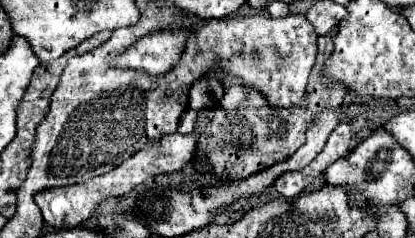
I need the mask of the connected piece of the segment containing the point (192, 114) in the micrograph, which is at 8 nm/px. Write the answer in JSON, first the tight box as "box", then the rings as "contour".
{"box":[179,108,199,134],"contour":[[[189,108],[189,110],[183,114],[183,118],[181,118],[179,132],[183,132],[183,134],[193,134],[193,130],[195,130],[195,126],[197,126],[197,120],[199,120],[199,112],[195,112],[195,110]]]}

